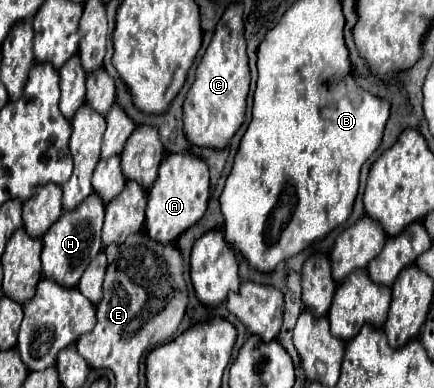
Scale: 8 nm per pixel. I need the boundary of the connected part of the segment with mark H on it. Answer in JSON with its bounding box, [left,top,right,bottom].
[42,194,104,288]

